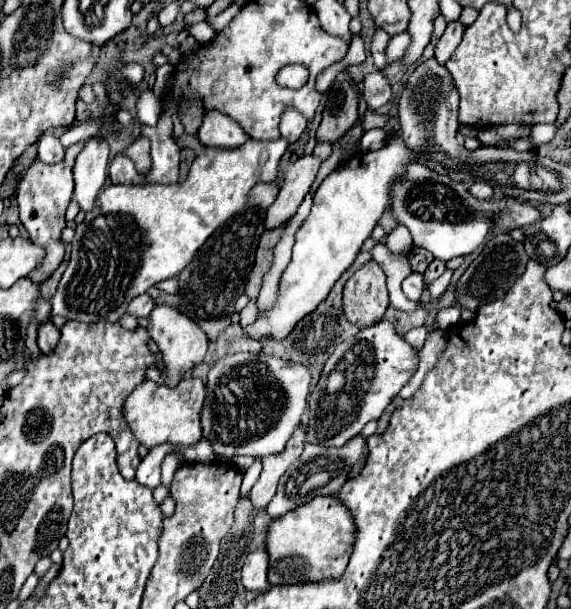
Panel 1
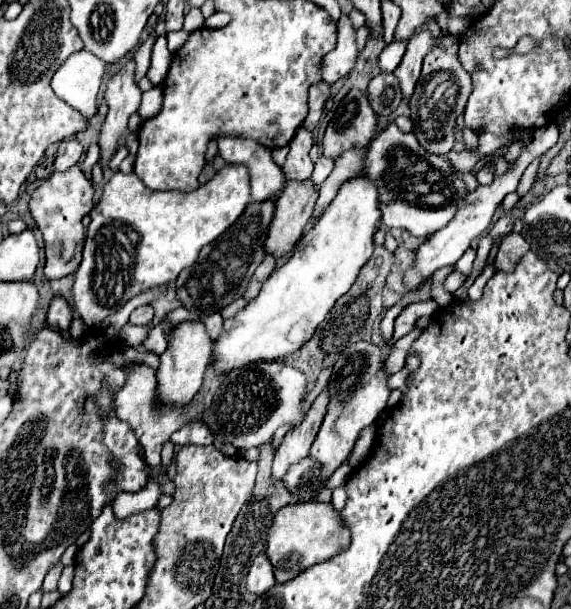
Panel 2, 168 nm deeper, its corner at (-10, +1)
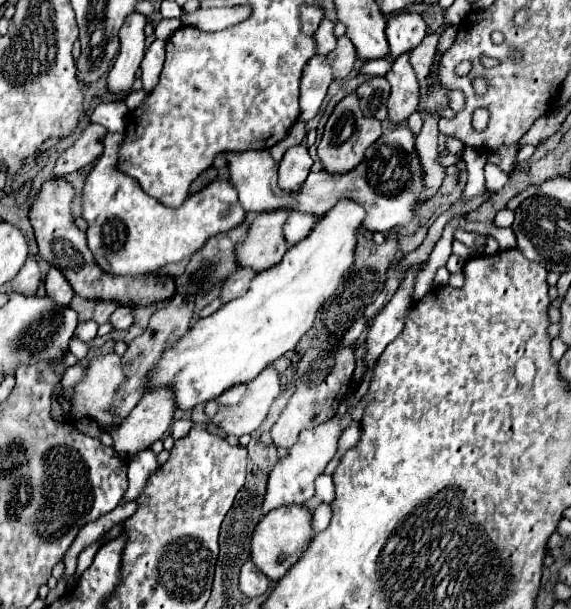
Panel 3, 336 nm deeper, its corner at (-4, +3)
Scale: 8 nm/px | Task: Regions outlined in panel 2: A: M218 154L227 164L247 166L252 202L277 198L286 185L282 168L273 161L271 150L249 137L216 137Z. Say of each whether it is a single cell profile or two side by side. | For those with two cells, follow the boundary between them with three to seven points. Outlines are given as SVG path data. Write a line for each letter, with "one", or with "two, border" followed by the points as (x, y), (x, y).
A: one

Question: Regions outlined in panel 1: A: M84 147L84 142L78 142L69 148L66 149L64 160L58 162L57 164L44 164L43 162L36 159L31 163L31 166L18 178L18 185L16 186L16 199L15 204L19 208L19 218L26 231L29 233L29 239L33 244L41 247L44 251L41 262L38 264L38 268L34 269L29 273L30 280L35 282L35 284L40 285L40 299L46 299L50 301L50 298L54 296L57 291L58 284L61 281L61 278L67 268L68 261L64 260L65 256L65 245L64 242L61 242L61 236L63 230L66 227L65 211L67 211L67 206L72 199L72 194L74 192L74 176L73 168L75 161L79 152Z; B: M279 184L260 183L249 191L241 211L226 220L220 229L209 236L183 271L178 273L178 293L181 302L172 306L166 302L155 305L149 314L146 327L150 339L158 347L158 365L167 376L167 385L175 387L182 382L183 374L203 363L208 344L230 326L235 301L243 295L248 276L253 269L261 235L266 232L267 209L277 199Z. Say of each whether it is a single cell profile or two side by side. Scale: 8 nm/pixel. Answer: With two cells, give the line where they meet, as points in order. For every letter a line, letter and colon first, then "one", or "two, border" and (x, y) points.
A: two, border (63, 259), (52, 273), (39, 284)
B: two, border (175, 305), (181, 312), (192, 319), (210, 340)

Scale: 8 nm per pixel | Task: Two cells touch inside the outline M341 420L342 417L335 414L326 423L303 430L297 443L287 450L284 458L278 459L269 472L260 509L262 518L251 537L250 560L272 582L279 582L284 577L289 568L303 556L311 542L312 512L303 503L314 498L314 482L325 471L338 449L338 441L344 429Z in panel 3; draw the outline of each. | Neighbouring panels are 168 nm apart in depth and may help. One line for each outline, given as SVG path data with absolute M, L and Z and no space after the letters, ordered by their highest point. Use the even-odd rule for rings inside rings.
M335 414L332 419L316 428L303 430L297 443L287 450L285 457L278 459L277 464L269 472L266 482L266 492L261 504L262 516L277 507L289 505L303 505L307 500L314 498L314 482L327 468L338 449L338 441L343 431L342 417Z
M303 505L282 506L262 516L250 542L250 560L272 582L279 582L311 542L312 512Z

